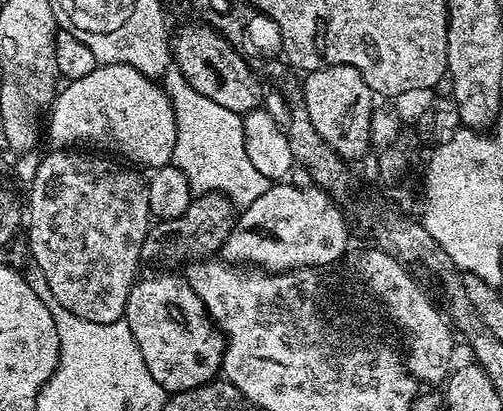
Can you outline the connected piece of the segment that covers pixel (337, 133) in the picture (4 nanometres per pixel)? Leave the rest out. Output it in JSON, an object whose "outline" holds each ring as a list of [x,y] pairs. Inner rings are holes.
{"outline":[[[325,66],[309,71],[302,82],[312,127],[344,160],[361,160],[371,149],[369,125],[376,109],[375,95],[354,66]]]}

